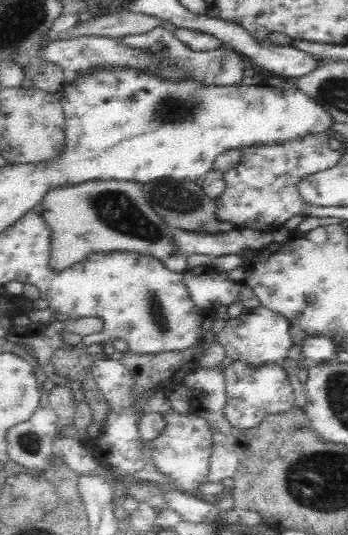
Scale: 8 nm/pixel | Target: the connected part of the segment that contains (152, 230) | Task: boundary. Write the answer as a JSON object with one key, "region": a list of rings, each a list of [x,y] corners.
{"region":[[[88,180],[80,183],[65,183],[57,187],[48,188],[39,202],[42,210],[40,215],[50,230],[50,265],[53,270],[65,270],[75,264],[81,264],[84,258],[91,254],[113,251],[141,252],[151,254],[151,258],[161,258],[173,255],[171,233],[173,227],[157,214],[145,200],[143,186],[134,181]]]}

